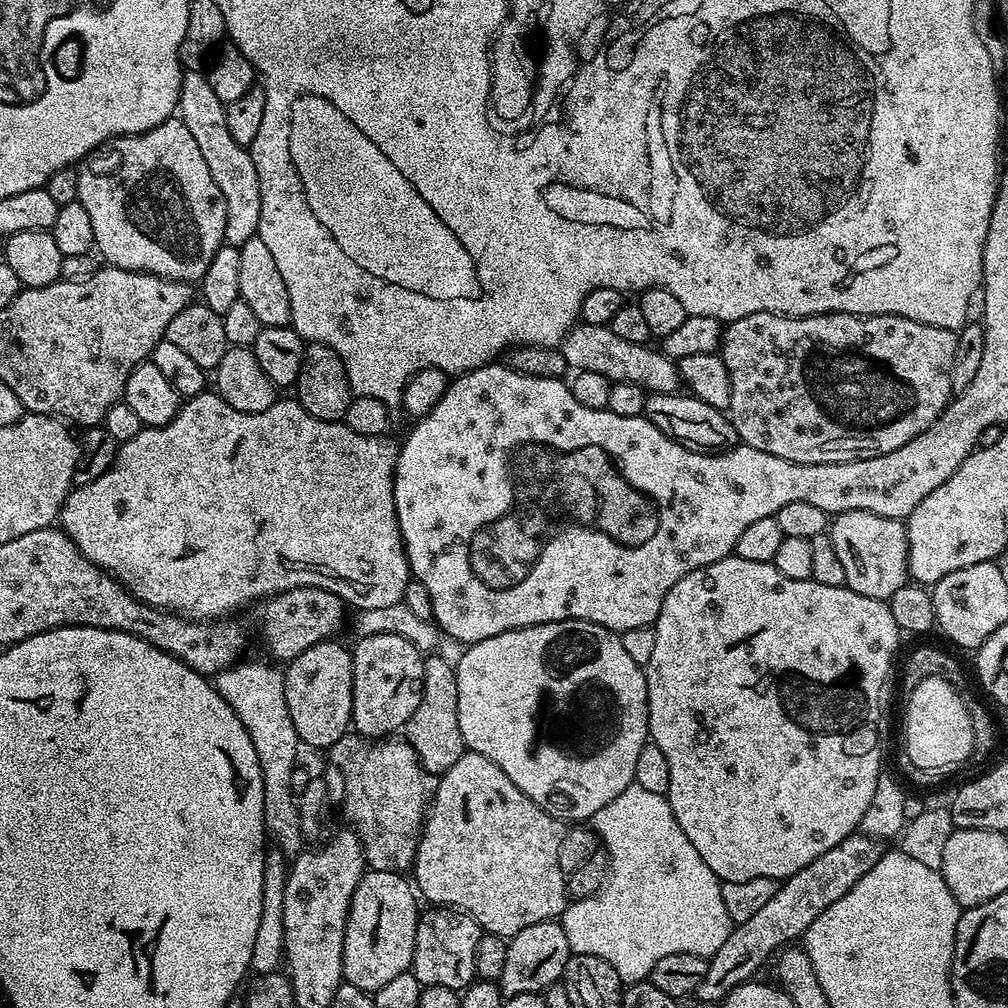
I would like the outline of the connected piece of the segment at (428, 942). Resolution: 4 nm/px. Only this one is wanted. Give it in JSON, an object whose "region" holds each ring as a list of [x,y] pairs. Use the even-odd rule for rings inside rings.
{"region":[[[432,906],[420,912],[420,921],[414,938],[414,958],[410,971],[422,986],[446,986],[463,990],[477,979],[474,958],[478,954],[478,942],[482,929],[474,918],[454,908]]]}

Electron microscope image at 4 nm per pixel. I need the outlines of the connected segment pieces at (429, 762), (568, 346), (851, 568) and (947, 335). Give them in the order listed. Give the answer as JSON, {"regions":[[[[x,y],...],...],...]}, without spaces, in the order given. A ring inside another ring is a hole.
{"regions":[[[[428,656],[424,662],[424,685],[422,702],[418,710],[410,714],[402,729],[403,739],[417,754],[418,762],[428,772],[443,774],[462,758],[466,751],[462,730],[458,730],[458,678],[453,661],[443,660],[440,656]]],[[[577,322],[558,345],[566,358],[569,369],[576,372],[594,370],[613,382],[630,382],[643,388],[645,392],[680,392],[682,381],[677,361],[664,355],[659,347],[631,344],[618,338],[611,326],[606,324],[585,324]]],[[[850,510],[835,513],[830,524],[830,535],[834,542],[834,550],[846,570],[846,586],[858,594],[866,594],[866,598],[887,600],[903,584],[909,583],[908,575],[908,530],[904,520],[886,518],[882,514],[870,514],[866,510]]],[[[777,312],[746,314],[746,318],[731,321],[723,329],[718,355],[724,359],[726,374],[730,374],[730,406],[727,411],[737,437],[754,450],[766,450],[778,458],[786,458],[799,464],[829,464],[830,462],[854,462],[890,454],[898,446],[906,446],[910,438],[918,438],[935,422],[954,393],[950,382],[950,366],[954,366],[956,332],[942,326],[930,326],[926,322],[914,322],[901,316],[855,316],[845,312],[827,312],[813,316],[783,316]]]]}

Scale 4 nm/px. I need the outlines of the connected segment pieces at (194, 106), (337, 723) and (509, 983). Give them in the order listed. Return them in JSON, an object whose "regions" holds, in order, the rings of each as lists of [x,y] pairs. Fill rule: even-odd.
{"regions":[[[[185,71],[181,75],[178,119],[186,126],[186,130],[190,130],[198,150],[202,150],[212,184],[218,186],[220,197],[226,202],[224,244],[239,249],[260,230],[262,194],[258,186],[258,170],[254,170],[251,151],[245,145],[234,142],[231,137],[230,126],[226,126],[226,105],[218,98],[218,94],[214,94],[203,71]]],[[[338,640],[316,643],[304,650],[284,670],[286,704],[295,732],[301,743],[314,748],[331,748],[347,735],[353,710],[353,660],[352,653]]],[[[556,920],[534,922],[534,926],[526,926],[526,930],[518,930],[508,940],[506,962],[502,966],[502,974],[498,981],[501,993],[505,997],[518,994],[540,994],[544,989],[557,983],[563,977],[568,957],[573,955],[566,942],[566,930]]]]}

